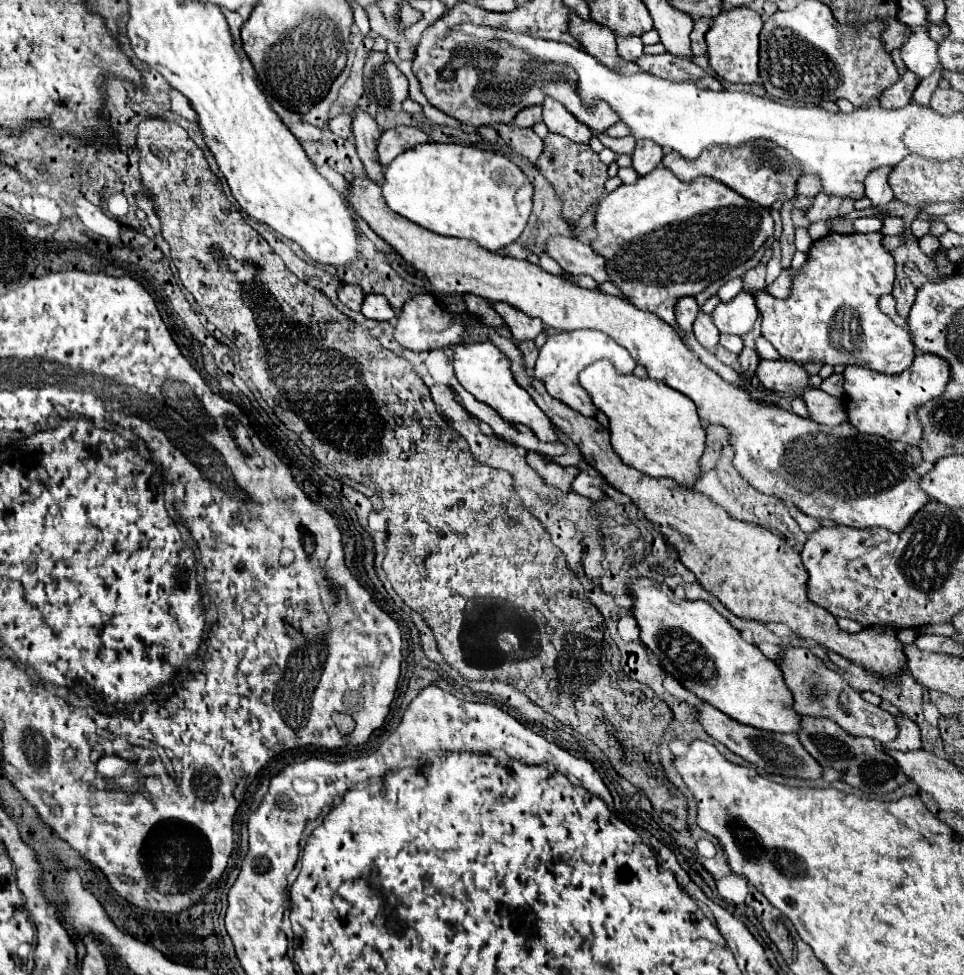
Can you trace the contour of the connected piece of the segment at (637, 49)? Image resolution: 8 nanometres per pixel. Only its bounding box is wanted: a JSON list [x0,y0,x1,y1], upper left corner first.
[616,36,644,62]

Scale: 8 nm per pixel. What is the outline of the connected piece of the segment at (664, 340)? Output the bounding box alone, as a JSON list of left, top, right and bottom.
[348,178,928,532]

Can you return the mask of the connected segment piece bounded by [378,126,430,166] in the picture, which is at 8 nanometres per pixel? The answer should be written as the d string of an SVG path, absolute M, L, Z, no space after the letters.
M396 126L390 128L386 132L382 132L380 136L380 144L378 144L378 154L380 154L380 164L386 166L390 164L396 156L400 156L402 152L428 142L430 136L414 126Z

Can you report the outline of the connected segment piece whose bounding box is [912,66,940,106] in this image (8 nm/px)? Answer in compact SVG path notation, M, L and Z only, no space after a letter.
M940 66L936 68L936 72L934 72L932 76L920 80L920 84L918 84L918 88L916 88L912 100L914 100L916 104L928 106L928 104L930 104L930 96L932 96L932 92L934 92L936 86L938 86L938 80L940 80Z

